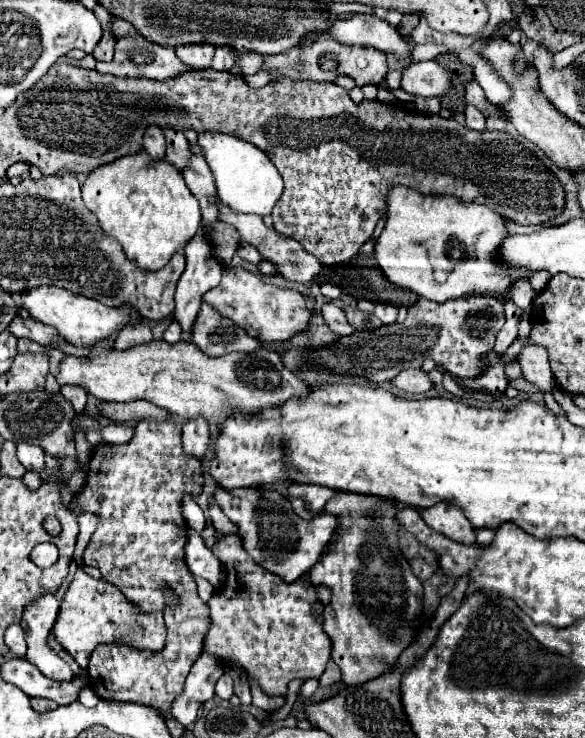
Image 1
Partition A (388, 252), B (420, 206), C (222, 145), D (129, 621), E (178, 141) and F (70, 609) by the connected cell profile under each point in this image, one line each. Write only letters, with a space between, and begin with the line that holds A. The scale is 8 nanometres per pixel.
A B
C
D F
E

